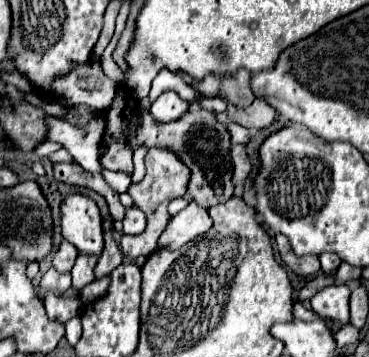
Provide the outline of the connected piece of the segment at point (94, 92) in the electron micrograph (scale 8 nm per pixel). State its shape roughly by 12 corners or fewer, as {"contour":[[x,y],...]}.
{"contour":[[98,61],[52,83],[56,101],[108,111],[118,83]]}

